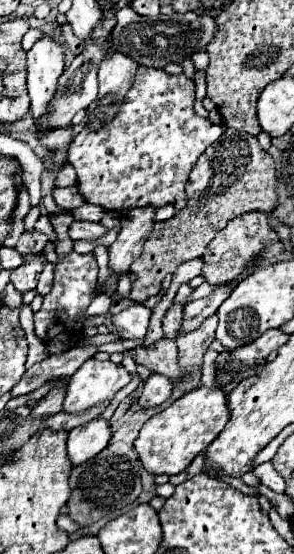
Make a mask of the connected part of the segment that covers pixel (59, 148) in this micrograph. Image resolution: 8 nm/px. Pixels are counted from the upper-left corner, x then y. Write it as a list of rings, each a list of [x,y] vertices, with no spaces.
[[[65,127],[65,129],[53,129],[49,133],[41,133],[39,131],[39,141],[51,149],[51,159],[59,165],[67,163],[67,149],[69,143],[73,141],[73,129]]]

